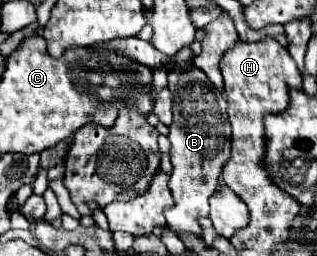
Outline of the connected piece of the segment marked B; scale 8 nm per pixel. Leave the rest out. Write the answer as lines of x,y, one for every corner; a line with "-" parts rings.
178,63
178,67
168,73
168,89
174,99
174,121
168,133
172,143
170,159
174,165
170,175
174,205
164,209
164,217
170,231
202,237
198,219
208,217
208,199
218,189
222,167
230,159
230,121
226,113
226,99
214,91
214,85
192,63

